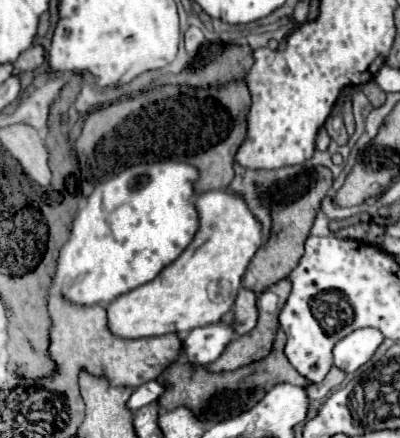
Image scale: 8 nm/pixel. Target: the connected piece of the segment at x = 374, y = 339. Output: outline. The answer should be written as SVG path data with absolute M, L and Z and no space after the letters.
M360 328L350 332L332 350L334 366L346 374L356 372L362 364L366 364L372 358L382 340L382 332L374 328Z

